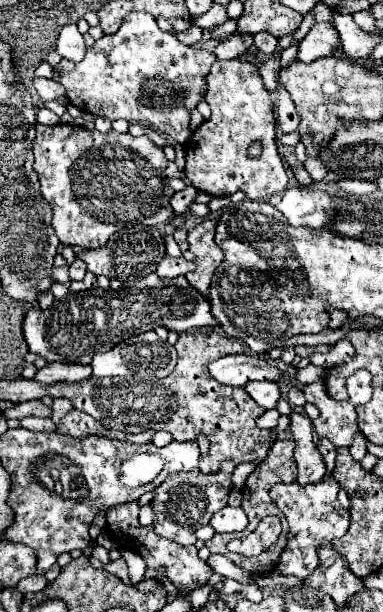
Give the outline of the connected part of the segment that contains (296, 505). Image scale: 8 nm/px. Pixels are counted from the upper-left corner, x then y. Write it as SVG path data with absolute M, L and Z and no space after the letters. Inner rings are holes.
M326 474L316 484L300 486L298 482L292 484L276 484L270 492L272 502L282 510L290 524L288 532L288 546L280 554L280 572L294 574L298 578L308 578L318 566L318 548L324 542L332 542L334 538L342 538L350 523L348 509L342 507L338 501L340 484L334 480L332 474Z

